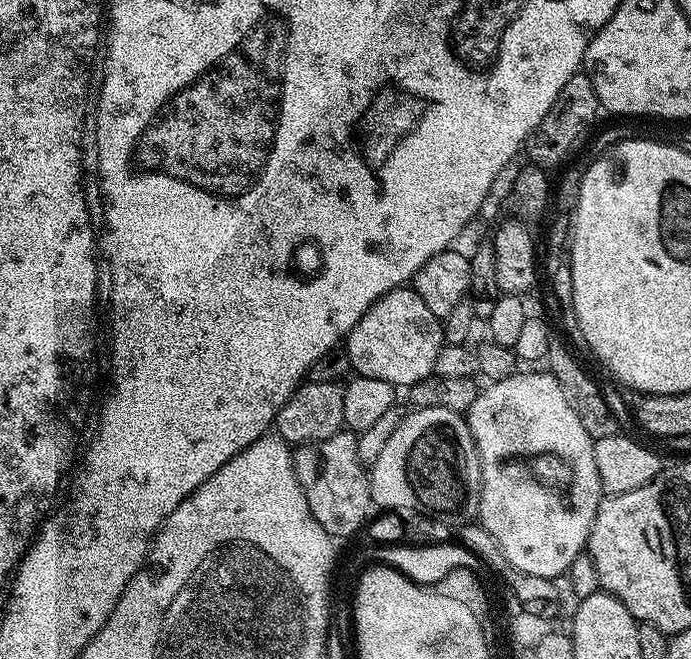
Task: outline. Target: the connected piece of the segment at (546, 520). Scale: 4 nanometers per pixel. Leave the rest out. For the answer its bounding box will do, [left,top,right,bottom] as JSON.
[466,370,602,580]

